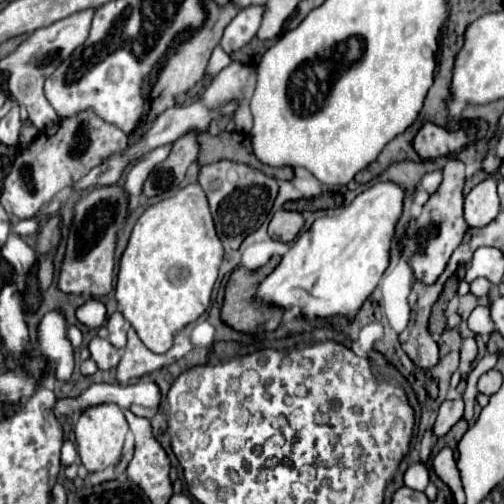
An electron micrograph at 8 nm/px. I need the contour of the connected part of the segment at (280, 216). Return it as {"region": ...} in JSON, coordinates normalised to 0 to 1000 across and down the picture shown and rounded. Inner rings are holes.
{"region":[[[556,415],[540,431],[536,450],[532,450],[532,462],[548,478],[575,482],[575,478],[587,474],[587,466],[599,458],[599,450],[603,450],[603,431],[591,419]]]}

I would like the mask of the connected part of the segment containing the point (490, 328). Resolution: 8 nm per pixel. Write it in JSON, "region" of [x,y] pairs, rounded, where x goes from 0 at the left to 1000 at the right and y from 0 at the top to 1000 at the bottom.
{"region":[[[948,607],[937,617],[929,631],[929,649],[935,657],[952,665],[972,665],[982,657],[968,613],[966,607]]]}

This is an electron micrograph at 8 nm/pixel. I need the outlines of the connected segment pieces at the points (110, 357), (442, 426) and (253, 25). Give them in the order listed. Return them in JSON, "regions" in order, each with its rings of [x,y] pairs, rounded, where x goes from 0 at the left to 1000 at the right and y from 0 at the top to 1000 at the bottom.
{"regions":[[[[187,669],[175,685],[179,700],[183,700],[183,712],[190,716],[190,724],[210,736],[210,732],[226,732],[234,720],[238,720],[238,700],[234,692],[226,692],[210,673],[198,673],[198,669]]],[[[889,792],[873,804],[865,839],[861,839],[861,859],[865,863],[885,863],[897,843],[905,843],[921,823],[921,792]]],[[[520,6],[512,10],[496,10],[496,14],[484,14],[464,38],[460,46],[444,58],[444,73],[437,81],[440,97],[448,105],[460,105],[468,97],[476,97],[480,89],[488,89],[512,62],[516,46],[520,46],[520,34],[524,34],[524,22],[528,14]]]]}

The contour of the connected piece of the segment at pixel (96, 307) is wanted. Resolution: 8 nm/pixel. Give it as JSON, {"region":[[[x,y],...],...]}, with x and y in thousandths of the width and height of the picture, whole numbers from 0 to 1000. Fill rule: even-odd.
{"region":[[[179,589],[159,609],[151,609],[151,633],[171,649],[194,653],[210,637],[210,609],[206,609],[206,601],[198,593]]]}

